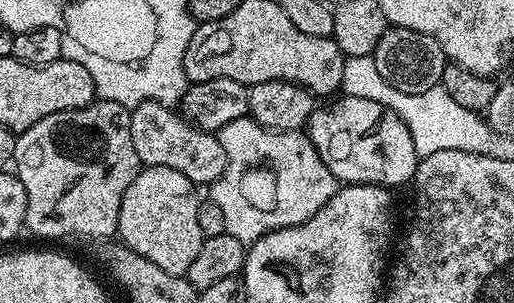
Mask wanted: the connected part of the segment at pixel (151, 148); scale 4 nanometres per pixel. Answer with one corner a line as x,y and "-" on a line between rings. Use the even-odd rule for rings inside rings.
142,101
140,105
134,106
131,109
129,131
133,135
133,151
137,151
144,166
173,167
173,171
181,171
181,175
185,175
185,179
189,179
196,187
214,185
217,179
221,179
227,166
225,147
221,147
214,132
188,124
172,106
162,105
159,101

